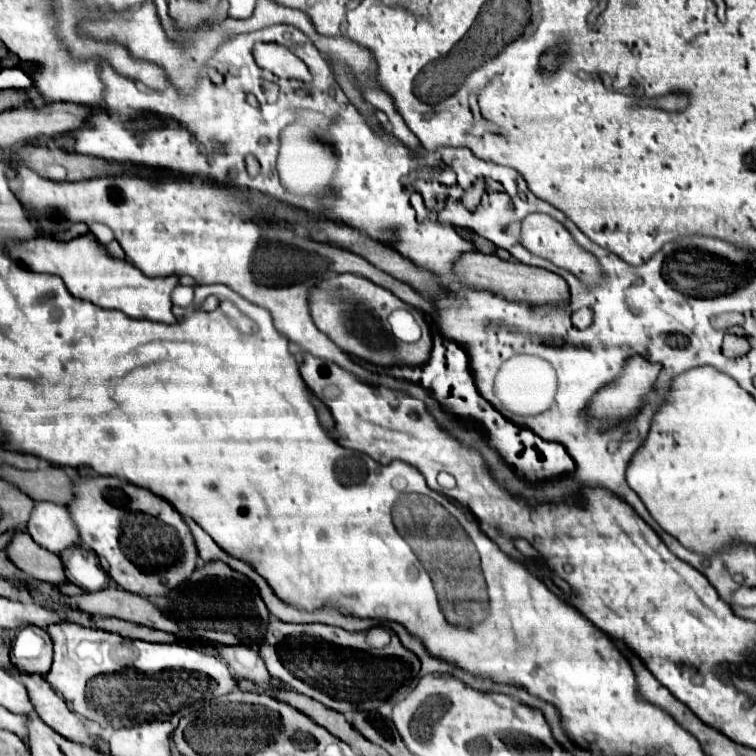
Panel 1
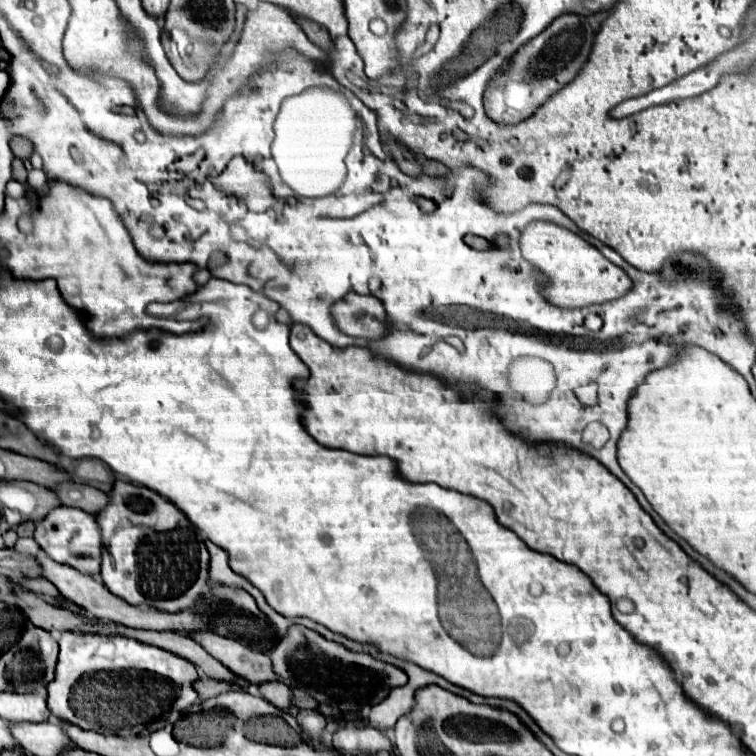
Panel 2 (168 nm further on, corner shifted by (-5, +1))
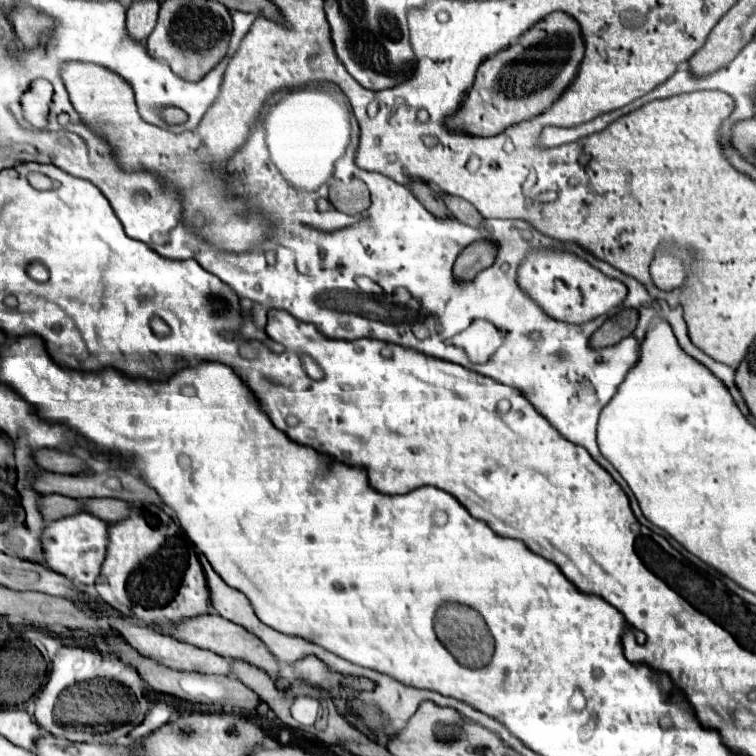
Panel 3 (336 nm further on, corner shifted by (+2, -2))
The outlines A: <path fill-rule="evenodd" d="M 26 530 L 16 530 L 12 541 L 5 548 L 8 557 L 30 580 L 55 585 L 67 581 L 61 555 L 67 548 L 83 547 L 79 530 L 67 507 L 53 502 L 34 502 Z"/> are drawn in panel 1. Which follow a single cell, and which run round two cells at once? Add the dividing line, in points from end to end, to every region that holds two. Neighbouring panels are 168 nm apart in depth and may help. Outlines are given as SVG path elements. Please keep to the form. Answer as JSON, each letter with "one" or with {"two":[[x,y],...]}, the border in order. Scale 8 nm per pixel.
{"A":{"two":[[26,530],[40,546],[60,555]]}}

